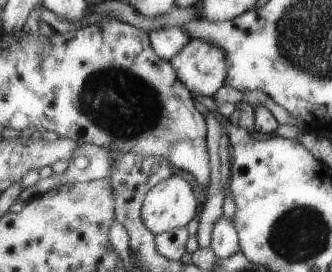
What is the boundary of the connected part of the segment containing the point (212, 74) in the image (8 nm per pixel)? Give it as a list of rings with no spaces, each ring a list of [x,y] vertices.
[[[201,39],[191,42],[170,63],[194,96],[213,97],[227,82],[227,54]]]

